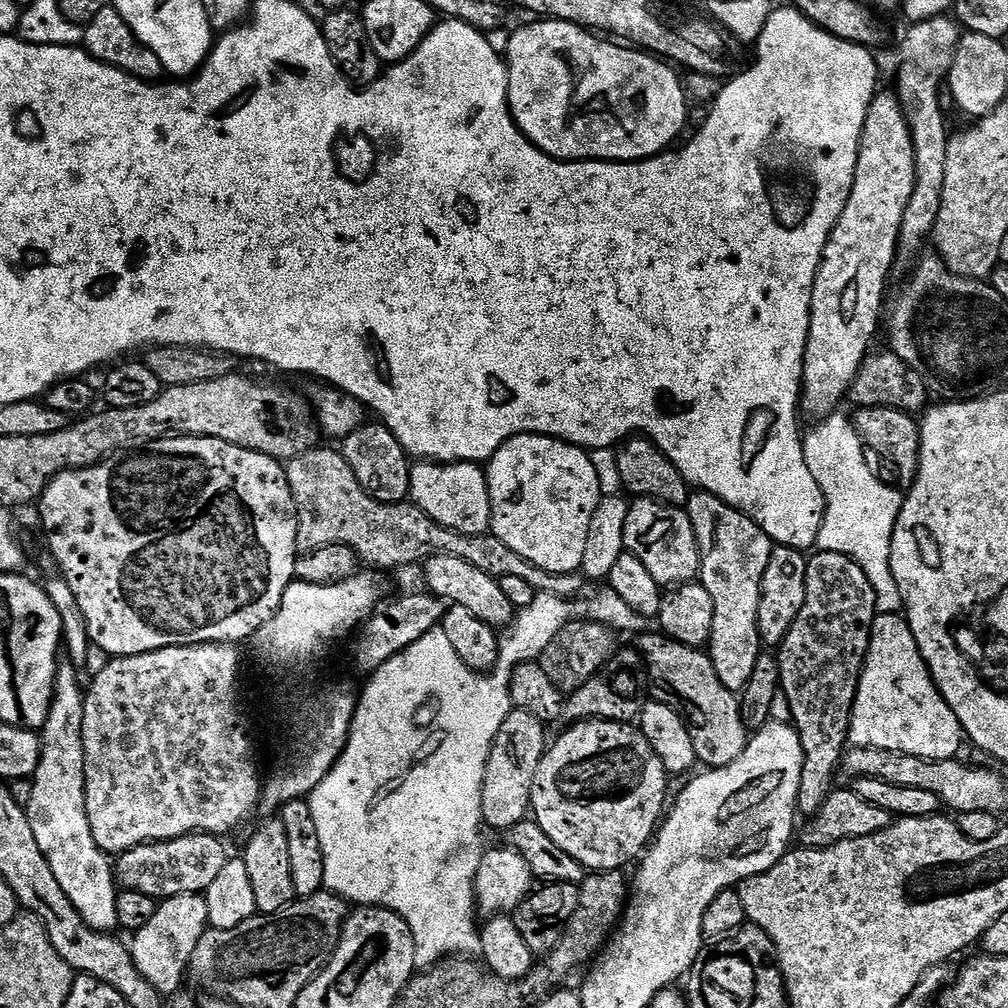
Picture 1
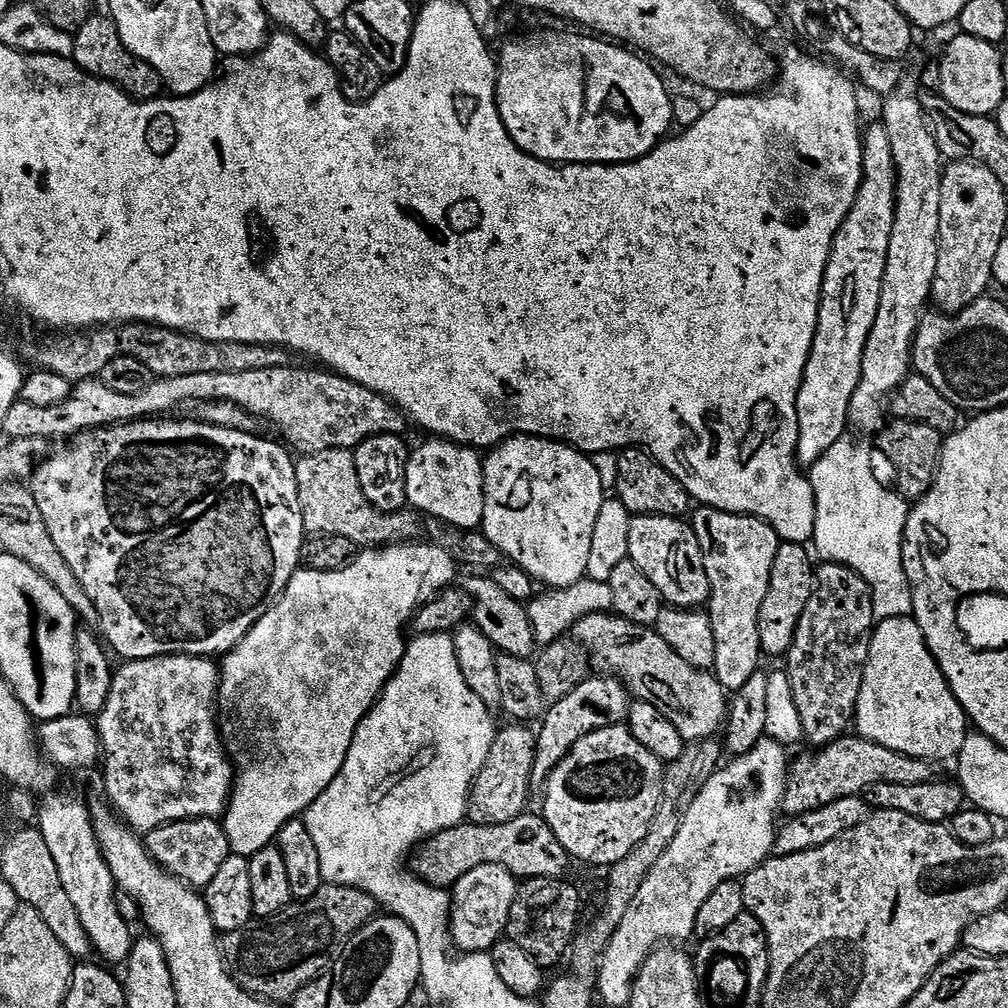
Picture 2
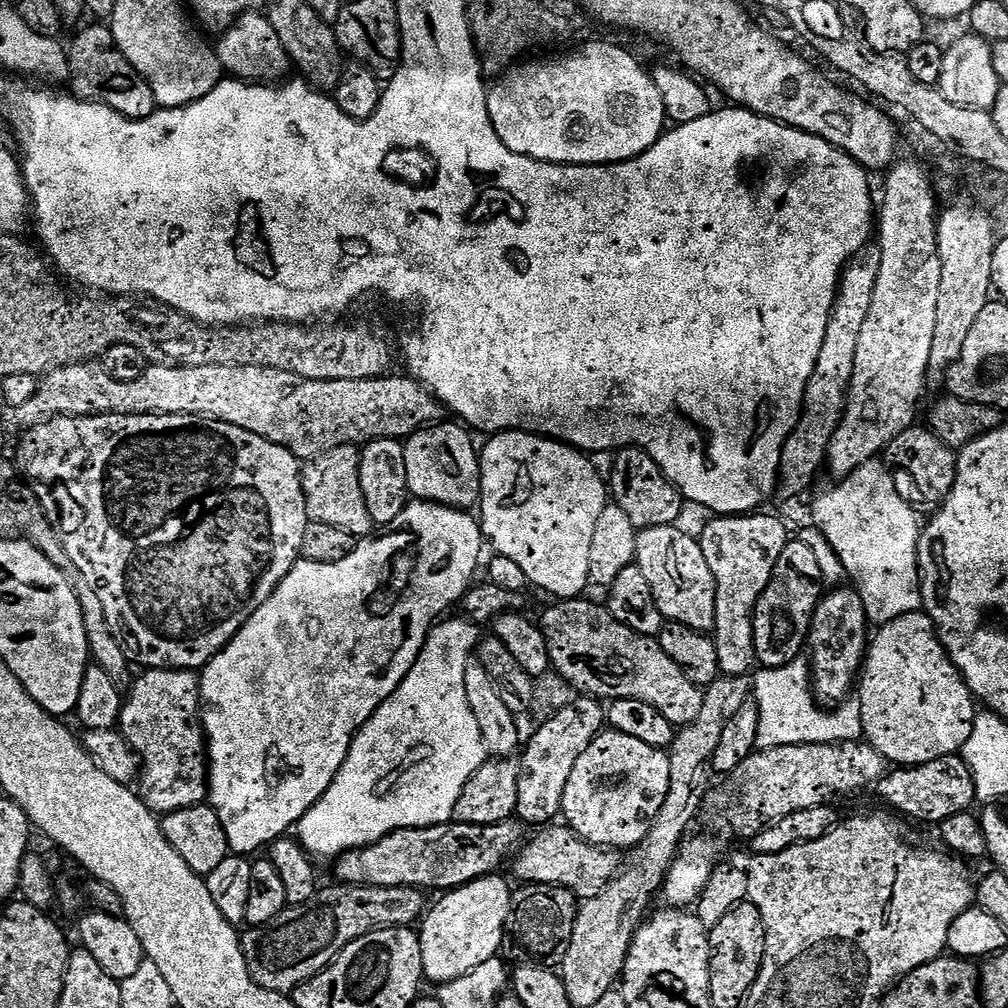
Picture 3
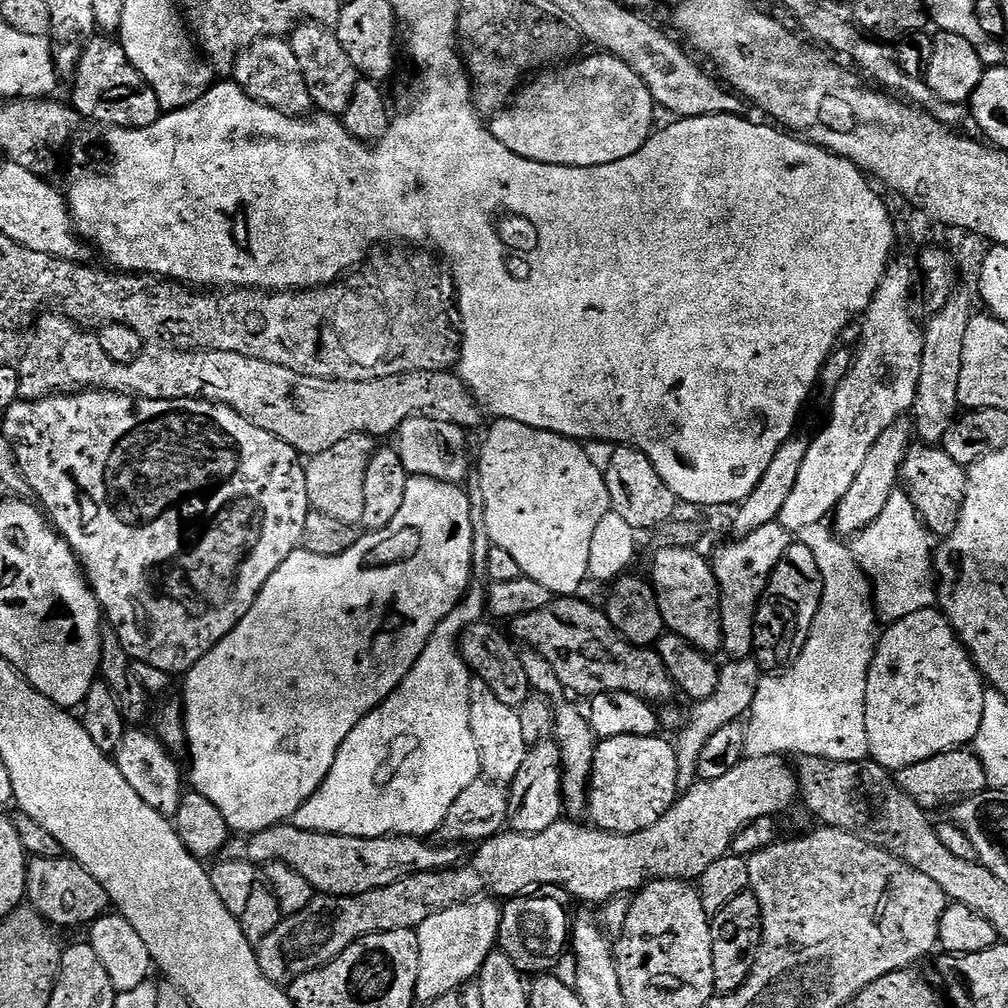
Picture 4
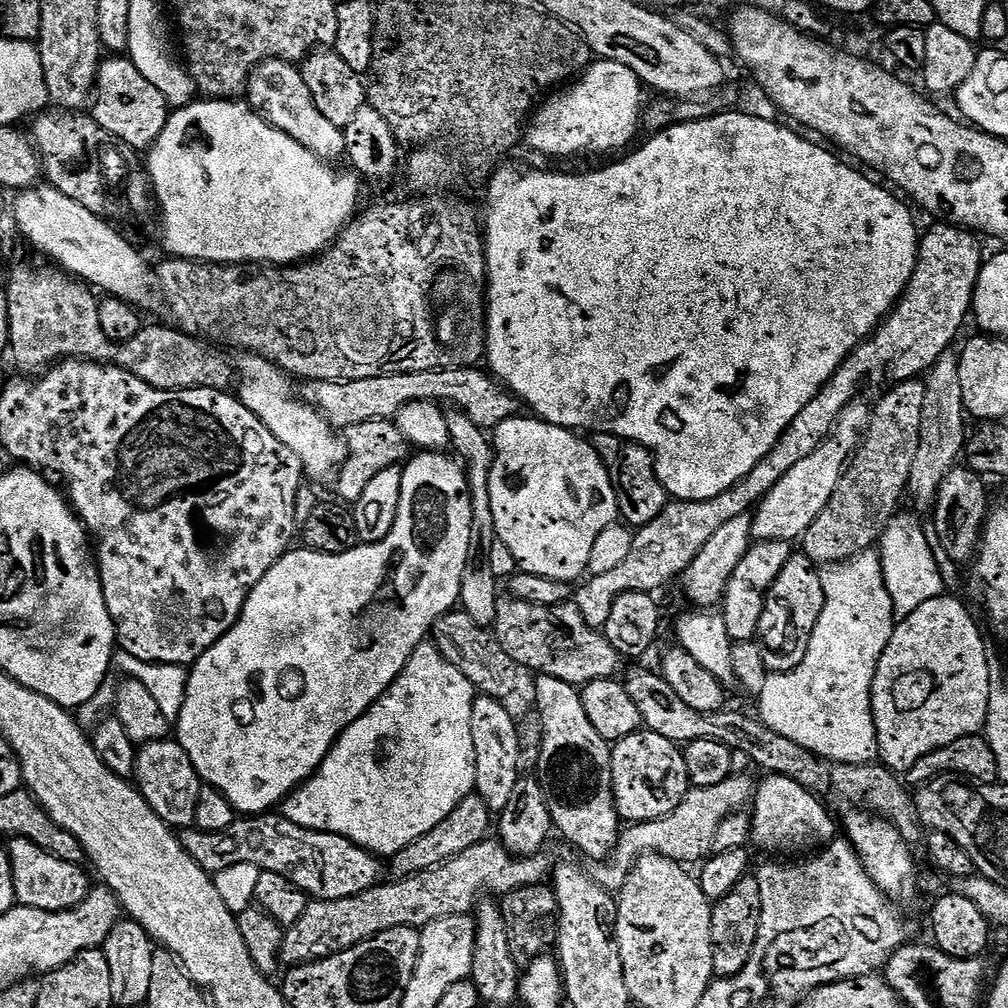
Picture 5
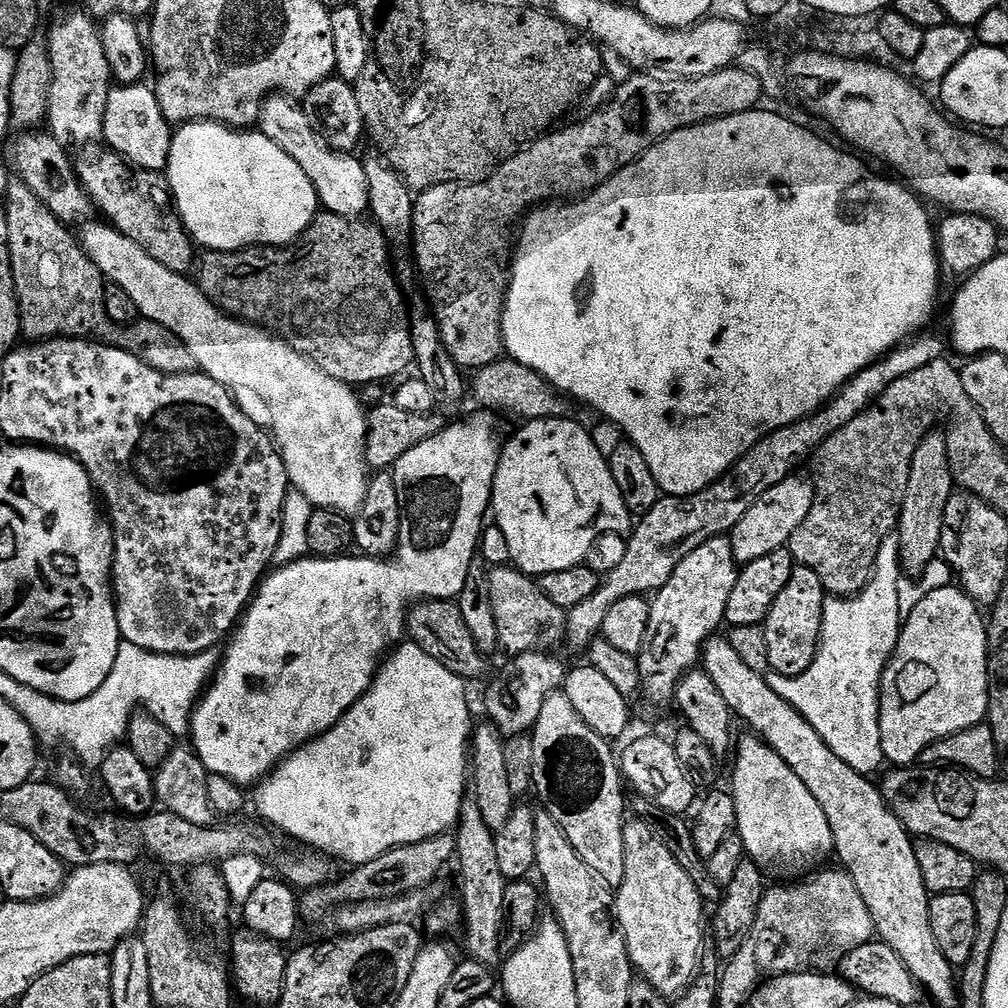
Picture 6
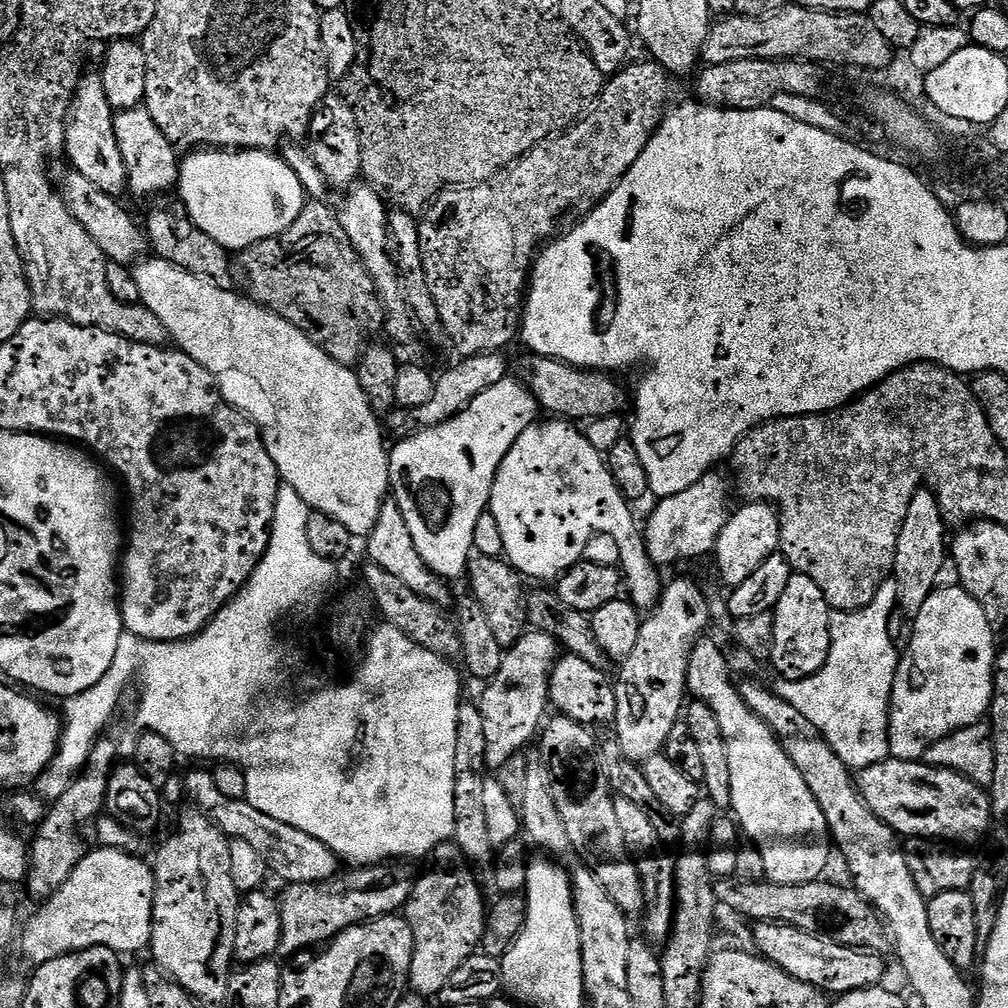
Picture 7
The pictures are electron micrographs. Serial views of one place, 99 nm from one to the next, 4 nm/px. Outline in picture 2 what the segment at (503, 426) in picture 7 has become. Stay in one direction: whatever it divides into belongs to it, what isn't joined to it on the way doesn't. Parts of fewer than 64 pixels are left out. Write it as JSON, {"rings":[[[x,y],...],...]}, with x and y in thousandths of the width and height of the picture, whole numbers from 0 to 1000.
{"rings":[[[398,538],[396,540],[387,540],[379,544],[366,544],[358,547],[354,551],[353,555],[349,559],[344,560],[342,563],[336,563],[335,565],[327,565],[326,567],[316,567],[311,563],[299,563],[294,566],[288,573],[288,577],[284,581],[284,585],[278,590],[277,595],[270,600],[270,604],[264,608],[255,619],[252,620],[242,632],[239,633],[237,639],[230,644],[229,647],[225,648],[221,652],[220,662],[217,664],[218,668],[218,688],[216,691],[216,702],[226,715],[221,715],[220,718],[220,730],[224,735],[225,741],[228,743],[228,753],[232,759],[232,777],[230,779],[230,790],[226,793],[226,802],[223,804],[220,816],[222,818],[222,826],[226,832],[226,840],[229,848],[231,849],[245,849],[249,851],[252,847],[256,847],[256,843],[267,840],[273,834],[274,828],[280,823],[280,819],[284,819],[284,815],[301,811],[302,807],[306,805],[306,801],[314,794],[317,789],[327,780],[327,776],[331,776],[331,772],[335,772],[335,768],[339,764],[339,760],[343,756],[343,748],[347,744],[347,736],[351,736],[351,728],[355,724],[355,720],[359,716],[359,712],[363,712],[363,708],[368,702],[373,699],[373,695],[377,693],[381,683],[385,680],[385,676],[388,675],[393,664],[397,662],[397,658],[401,656],[401,648],[403,646],[403,634],[401,635],[401,622],[410,618],[411,612],[418,603],[424,601],[428,595],[430,595],[434,589],[440,586],[441,583],[445,582],[449,578],[448,575],[452,571],[452,563],[454,564],[454,557],[451,552],[448,551],[445,545],[441,544],[439,539],[437,538],[425,538],[429,540],[405,540],[409,538]]]}

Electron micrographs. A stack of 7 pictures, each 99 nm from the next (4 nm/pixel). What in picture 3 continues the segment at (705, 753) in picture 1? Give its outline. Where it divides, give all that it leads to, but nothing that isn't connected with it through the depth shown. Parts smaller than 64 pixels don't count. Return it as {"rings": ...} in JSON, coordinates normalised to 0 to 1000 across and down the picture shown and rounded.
{"rings":[[[580,593],[570,595],[558,595],[549,598],[549,603],[544,603],[540,607],[540,612],[534,615],[537,626],[540,627],[542,635],[542,645],[544,646],[545,660],[572,688],[583,692],[594,692],[599,696],[609,694],[632,694],[641,696],[657,708],[669,720],[687,718],[696,705],[698,695],[698,684],[687,679],[681,669],[677,669],[677,661],[657,645],[654,634],[649,631],[638,631],[625,621],[617,621],[613,613],[609,613],[603,608],[602,602],[598,598],[586,599]]]}

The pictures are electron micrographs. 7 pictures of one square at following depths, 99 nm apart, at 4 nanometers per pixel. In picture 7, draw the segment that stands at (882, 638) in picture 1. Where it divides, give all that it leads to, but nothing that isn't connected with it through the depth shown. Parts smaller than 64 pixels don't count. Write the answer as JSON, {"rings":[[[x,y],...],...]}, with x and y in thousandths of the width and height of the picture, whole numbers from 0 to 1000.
{"rings":[[[930,582],[915,597],[915,605],[907,608],[905,632],[901,644],[896,644],[893,659],[887,669],[887,685],[882,697],[882,744],[884,753],[916,755],[919,744],[946,724],[971,718],[980,709],[984,695],[984,666],[990,646],[989,628],[982,621],[974,601],[962,593],[956,583]]]}

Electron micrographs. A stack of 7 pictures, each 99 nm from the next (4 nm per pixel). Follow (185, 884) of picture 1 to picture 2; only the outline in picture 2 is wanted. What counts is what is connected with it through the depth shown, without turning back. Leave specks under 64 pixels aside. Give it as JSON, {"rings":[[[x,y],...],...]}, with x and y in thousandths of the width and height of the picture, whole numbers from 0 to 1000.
{"rings":[[[192,812],[169,815],[165,819],[157,819],[142,830],[143,840],[151,848],[152,853],[170,868],[176,869],[188,881],[201,883],[216,868],[220,855],[228,847],[226,832],[222,826],[222,818],[217,813]]]}

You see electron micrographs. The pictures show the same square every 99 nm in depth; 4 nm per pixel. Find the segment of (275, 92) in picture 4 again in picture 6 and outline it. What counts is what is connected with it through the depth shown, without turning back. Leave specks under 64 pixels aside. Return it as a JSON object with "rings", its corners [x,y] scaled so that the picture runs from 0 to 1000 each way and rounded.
{"rings":[[[285,93],[267,94],[258,107],[256,129],[268,137],[268,141],[280,145],[280,149],[284,149],[284,153],[288,153],[300,169],[304,169],[304,177],[308,177],[312,185],[314,199],[324,209],[346,216],[357,216],[365,210],[365,182],[360,158],[353,153],[332,151],[291,96]]]}

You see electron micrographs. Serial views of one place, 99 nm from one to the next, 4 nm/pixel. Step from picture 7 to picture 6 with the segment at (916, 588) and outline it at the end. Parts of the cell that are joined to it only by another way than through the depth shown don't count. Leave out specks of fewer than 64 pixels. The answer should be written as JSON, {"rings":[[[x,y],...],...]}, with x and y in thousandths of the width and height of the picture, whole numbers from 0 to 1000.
{"rings":[[[926,427],[915,435],[911,446],[907,446],[899,490],[895,494],[891,531],[893,559],[900,566],[902,563],[905,567],[913,567],[925,555],[930,555],[937,525],[937,507],[945,491],[946,477],[940,453],[940,434],[936,428]]]}

